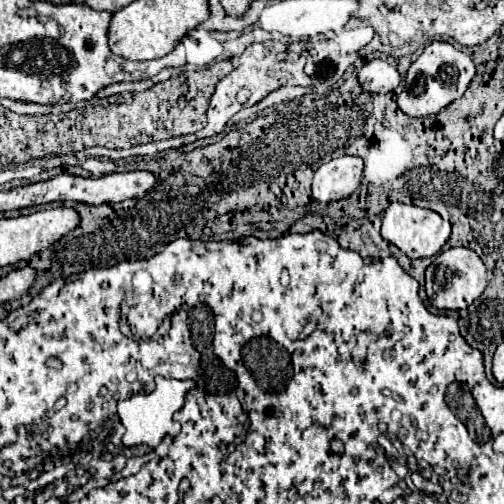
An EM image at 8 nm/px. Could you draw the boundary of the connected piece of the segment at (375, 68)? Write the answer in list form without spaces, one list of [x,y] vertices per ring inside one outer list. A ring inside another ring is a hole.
[[[371,60],[359,70],[359,84],[367,92],[391,92],[399,86],[401,76],[397,68],[385,60]]]

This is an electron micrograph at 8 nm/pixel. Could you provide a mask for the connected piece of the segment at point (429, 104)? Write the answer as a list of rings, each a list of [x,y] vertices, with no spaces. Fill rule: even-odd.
[[[433,40],[423,50],[423,54],[411,64],[405,76],[405,90],[399,94],[397,104],[409,116],[435,116],[441,108],[449,106],[453,100],[463,96],[473,76],[475,76],[475,64],[467,54],[459,52],[449,42]]]

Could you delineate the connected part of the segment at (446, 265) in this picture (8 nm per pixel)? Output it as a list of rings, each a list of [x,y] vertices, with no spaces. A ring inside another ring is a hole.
[[[449,248],[441,252],[425,272],[427,298],[435,308],[465,310],[473,300],[477,300],[487,286],[487,268],[481,258],[469,248]]]

